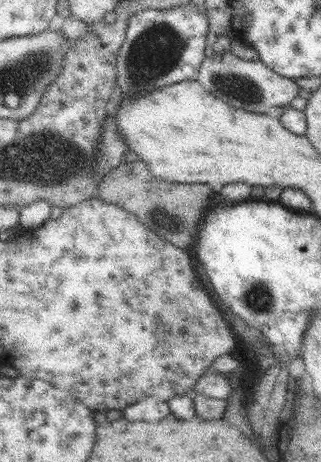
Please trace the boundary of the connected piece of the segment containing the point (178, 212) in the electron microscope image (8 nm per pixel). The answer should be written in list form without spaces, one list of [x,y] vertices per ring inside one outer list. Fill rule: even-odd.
[[[138,159],[111,169],[96,185],[100,200],[134,214],[144,227],[182,250],[195,243],[198,225],[214,198],[205,184],[169,183],[152,177],[146,164]]]

